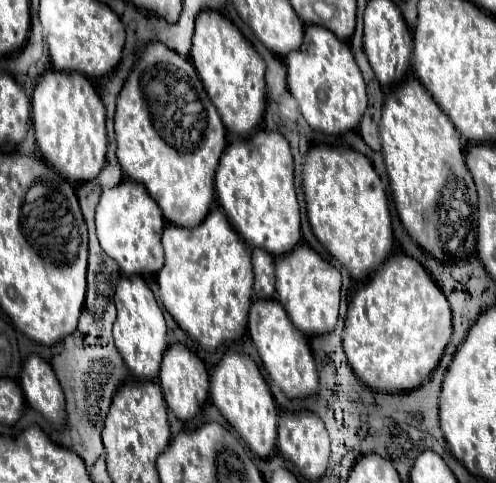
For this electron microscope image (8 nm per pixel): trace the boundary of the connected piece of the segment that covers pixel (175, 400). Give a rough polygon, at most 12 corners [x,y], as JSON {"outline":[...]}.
{"outline":[[184,345],[162,357],[170,411],[190,421],[208,399],[208,371]]}

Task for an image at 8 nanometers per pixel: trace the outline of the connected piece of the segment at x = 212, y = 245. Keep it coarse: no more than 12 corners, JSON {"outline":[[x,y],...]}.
{"outline":[[222,211],[166,225],[156,281],[206,351],[242,339],[250,249]]}

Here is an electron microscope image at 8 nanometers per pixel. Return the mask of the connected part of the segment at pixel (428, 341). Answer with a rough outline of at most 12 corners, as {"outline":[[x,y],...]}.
{"outline":[[390,257],[352,297],[358,379],[412,391],[452,313],[424,267]]}

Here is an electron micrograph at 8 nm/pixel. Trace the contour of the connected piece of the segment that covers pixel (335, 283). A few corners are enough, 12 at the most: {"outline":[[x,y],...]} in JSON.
{"outline":[[308,245],[276,259],[276,299],[304,335],[330,333],[340,273]]}

